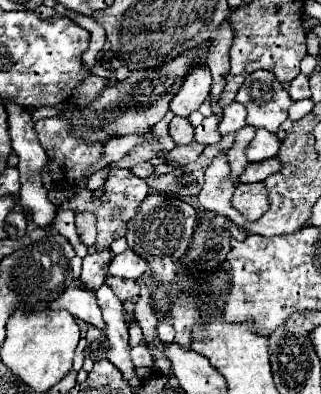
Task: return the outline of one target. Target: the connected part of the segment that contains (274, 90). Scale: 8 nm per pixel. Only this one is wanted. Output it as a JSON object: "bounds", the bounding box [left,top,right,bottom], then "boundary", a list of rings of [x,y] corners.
{"bounds":[236,71,292,133],"boundary":[[[254,71],[248,75],[236,93],[236,101],[248,109],[246,125],[270,133],[278,133],[292,105],[290,95],[272,77],[272,71]]]}

